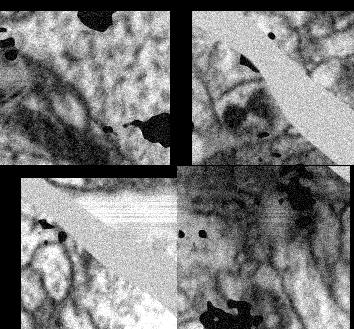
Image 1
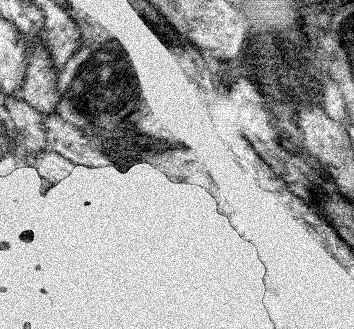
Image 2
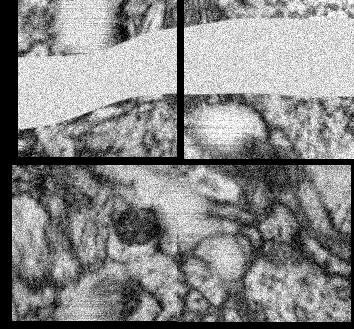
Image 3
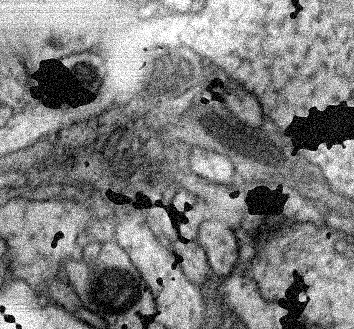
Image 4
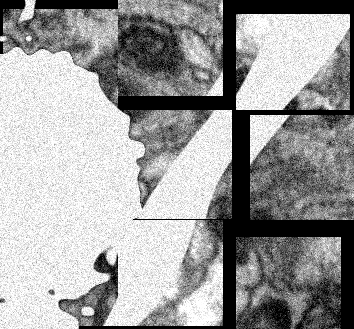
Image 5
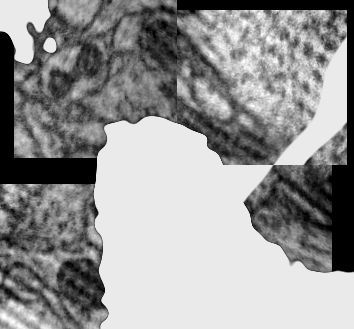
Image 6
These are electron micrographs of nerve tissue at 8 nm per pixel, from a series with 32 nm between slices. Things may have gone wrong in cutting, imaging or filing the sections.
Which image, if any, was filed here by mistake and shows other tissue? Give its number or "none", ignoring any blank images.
2

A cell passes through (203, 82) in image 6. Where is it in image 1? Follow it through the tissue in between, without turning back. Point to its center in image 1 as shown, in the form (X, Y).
(64, 103)

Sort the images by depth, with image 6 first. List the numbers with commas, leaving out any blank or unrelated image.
6, 3, 5, 1, 4

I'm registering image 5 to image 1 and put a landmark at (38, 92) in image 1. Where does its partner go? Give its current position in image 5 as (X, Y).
(117, 85)

